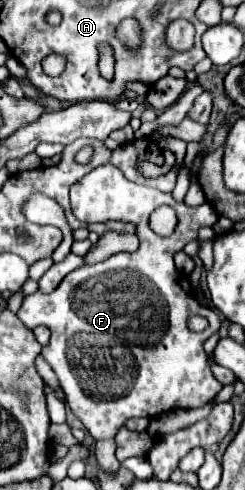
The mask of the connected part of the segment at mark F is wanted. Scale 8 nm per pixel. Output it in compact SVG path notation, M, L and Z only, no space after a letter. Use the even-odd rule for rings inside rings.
M108 164L94 168L94 170L92 170L90 174L86 174L82 180L78 180L78 182L70 188L70 202L72 202L72 212L74 212L74 216L76 216L78 220L82 220L82 222L84 222L84 220L136 221L137 235L140 241L138 252L134 252L134 254L130 254L130 252L118 252L118 254L112 254L108 260L98 262L98 264L94 264L94 266L82 266L82 268L70 272L68 276L64 276L64 280L58 284L58 288L56 288L54 292L44 294L44 292L36 290L34 294L28 294L28 296L24 298L22 308L20 308L18 318L22 320L22 324L24 324L26 328L46 326L46 328L50 330L52 336L50 336L50 340L48 340L48 346L42 348L42 356L44 356L44 360L50 364L50 368L54 370L54 374L58 376L60 388L64 390L66 402L68 402L68 406L72 408L72 412L82 420L84 428L90 432L90 436L92 436L94 440L106 440L106 438L114 438L116 432L122 428L122 424L124 424L128 418L132 418L132 416L158 416L158 414L164 414L164 412L170 412L170 410L178 410L178 408L200 408L200 406L208 404L210 400L214 400L216 394L222 390L222 384L220 384L220 382L212 376L212 372L210 372L210 358L208 358L208 354L204 352L202 342L204 342L208 336L212 336L214 332L218 332L218 328L220 328L220 318L216 316L216 312L206 310L206 308L202 308L202 306L198 304L198 300L192 296L192 288L190 288L188 278L176 270L174 260L172 260L172 256L174 256L178 250L182 250L188 242L192 242L192 240L198 238L198 230L200 230L200 228L212 226L212 224L218 220L218 214L214 212L214 208L212 208L210 204L202 204L202 206L198 206L198 208L190 208L190 206L186 206L184 202L176 202L176 200L172 198L172 194L164 194L164 192L160 192L160 190L154 190L154 188L148 188L148 186L140 186L140 184L134 184L134 182L126 180L124 174L122 174L116 166L108 166ZM162 204L172 206L172 208L176 210L176 216L178 216L178 224L176 224L174 232L172 232L170 236L166 236L166 238L164 238L164 236L158 236L158 234L150 228L150 222L148 222L148 220L150 220L150 214L152 214L158 206L162 206ZM192 316L202 316L202 318L206 318L206 320L208 320L206 330L202 330L202 332L192 332L192 330L188 328L188 318L192 318Z

